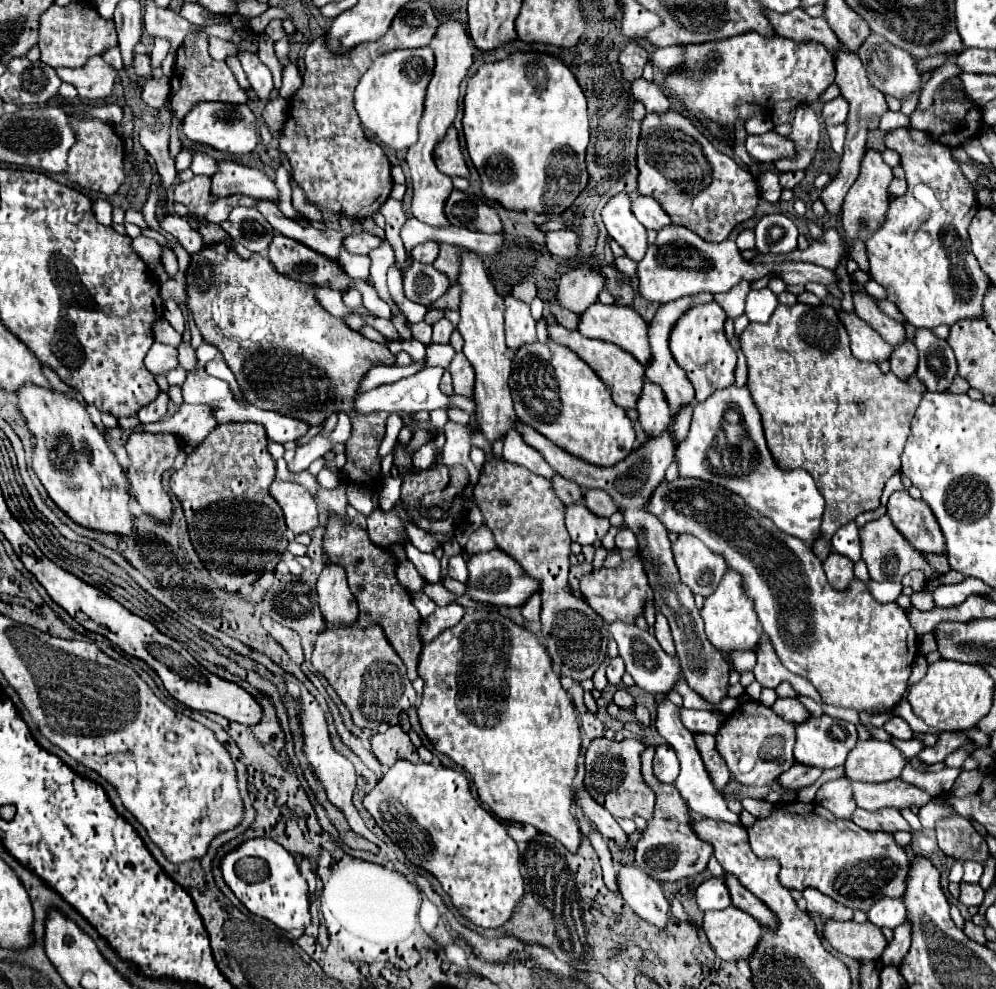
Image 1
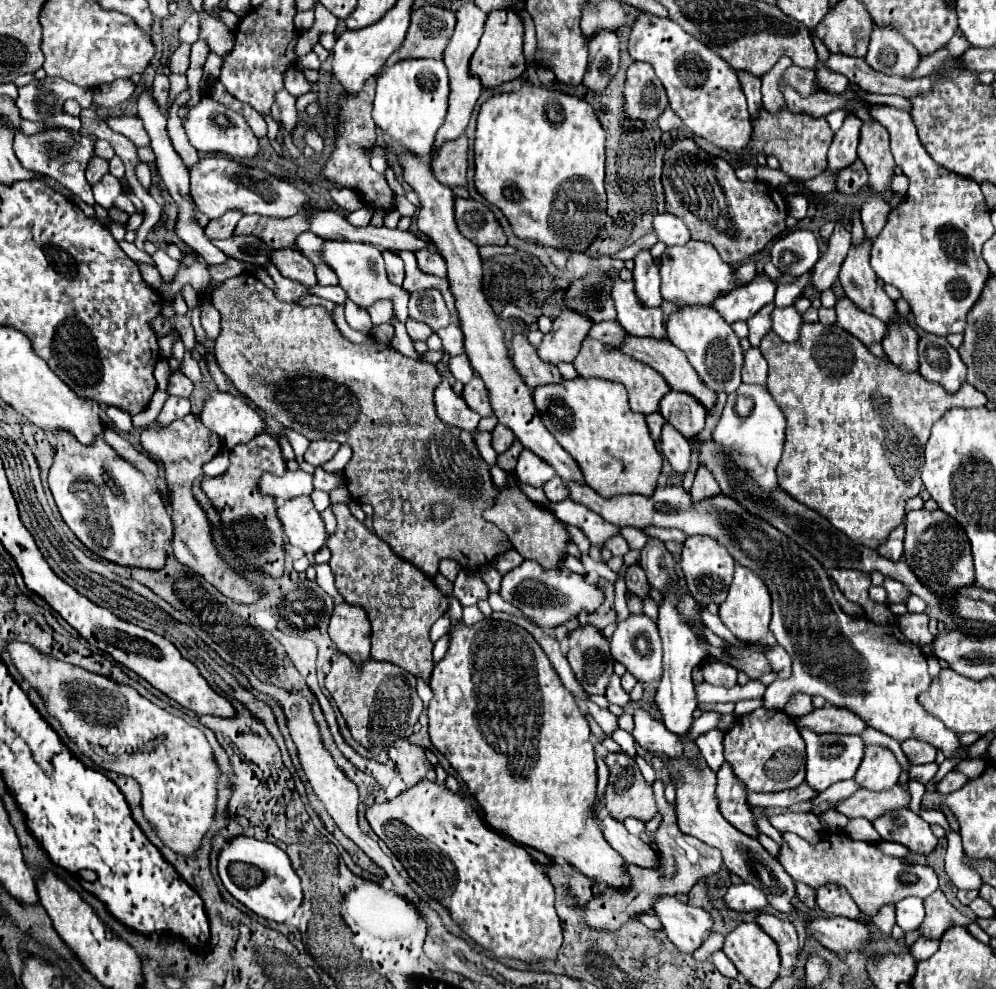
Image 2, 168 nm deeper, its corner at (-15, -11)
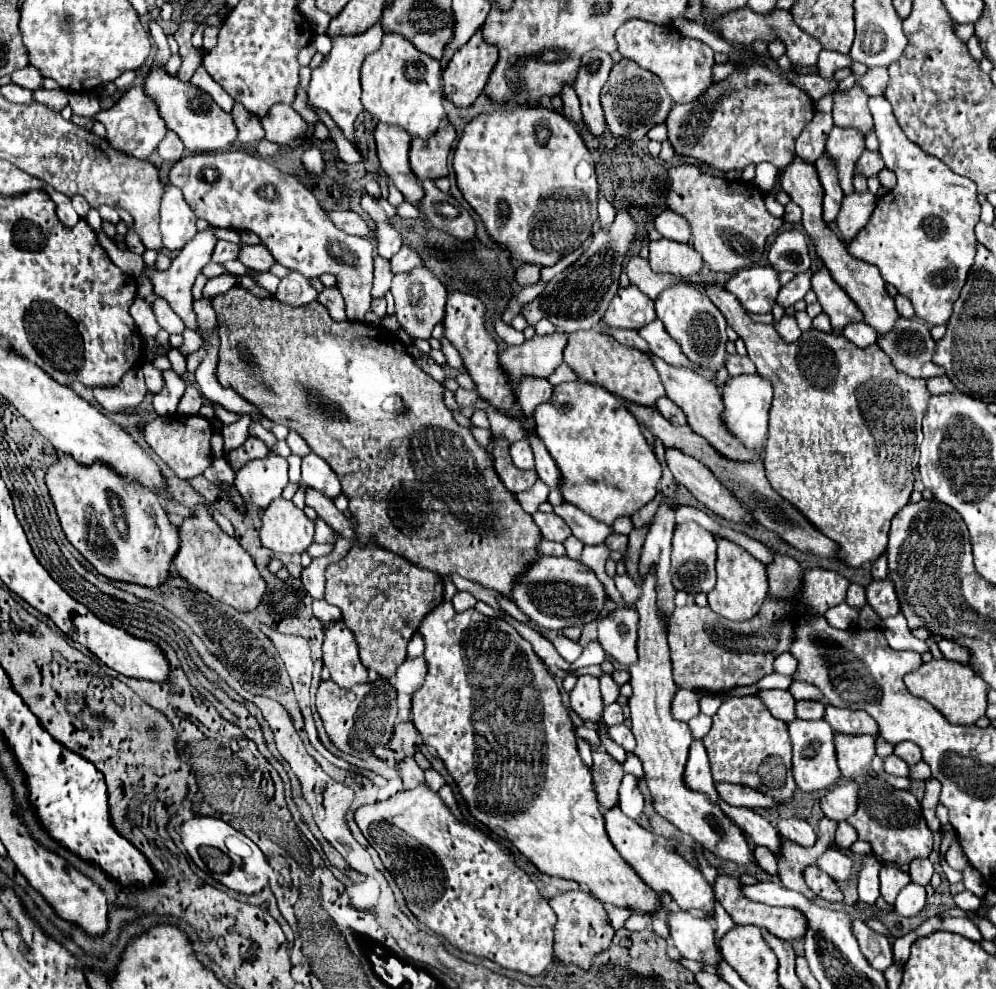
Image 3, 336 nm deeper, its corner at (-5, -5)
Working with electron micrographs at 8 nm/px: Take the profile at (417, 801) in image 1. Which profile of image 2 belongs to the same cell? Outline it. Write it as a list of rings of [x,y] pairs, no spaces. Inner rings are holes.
[[[418,781],[398,797],[372,805],[366,811],[366,819],[376,835],[396,853],[408,875],[422,885],[432,899],[448,907],[462,931],[482,947],[490,949],[492,955],[522,961],[556,957],[562,945],[562,923],[554,909],[554,887],[548,875],[522,845],[492,831],[464,797],[436,781]]]

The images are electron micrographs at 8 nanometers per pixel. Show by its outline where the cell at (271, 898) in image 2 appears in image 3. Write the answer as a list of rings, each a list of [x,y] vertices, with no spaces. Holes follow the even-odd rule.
[[[194,815],[192,819],[182,821],[178,833],[180,833],[180,837],[182,837],[182,845],[186,847],[188,855],[192,857],[192,861],[194,861],[202,871],[206,869],[204,861],[202,861],[200,855],[198,855],[198,849],[200,849],[202,845],[216,847],[216,849],[220,849],[222,853],[226,853],[226,855],[232,859],[232,865],[230,865],[230,871],[228,871],[228,873],[222,873],[222,875],[212,873],[212,877],[214,877],[216,881],[220,881],[222,885],[226,885],[226,887],[230,887],[230,889],[234,889],[234,891],[238,891],[238,893],[246,893],[246,895],[256,893],[256,891],[260,891],[260,889],[264,889],[264,887],[268,885],[268,877],[270,877],[270,871],[272,871],[272,869],[270,869],[270,865],[268,865],[264,853],[262,853],[246,835],[242,835],[240,831],[236,831],[232,825],[224,823],[222,819],[218,819],[218,817],[200,817],[200,815]]]

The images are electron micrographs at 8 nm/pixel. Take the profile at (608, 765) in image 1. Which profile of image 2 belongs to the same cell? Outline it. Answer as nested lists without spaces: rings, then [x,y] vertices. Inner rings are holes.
[[[608,753],[604,761],[606,761],[608,769],[610,769],[608,787],[606,787],[606,793],[604,793],[608,813],[616,821],[624,821],[628,817],[640,819],[644,823],[650,821],[658,813],[658,807],[656,807],[656,801],[654,801],[654,791],[652,791],[652,785],[644,781],[644,777],[642,777],[638,765],[634,763],[634,759],[630,755],[626,755],[626,753]]]

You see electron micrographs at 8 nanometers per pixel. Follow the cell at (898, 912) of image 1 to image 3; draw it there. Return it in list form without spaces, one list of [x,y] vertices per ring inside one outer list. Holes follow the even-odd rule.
[[[908,883],[900,891],[900,895],[894,903],[894,909],[900,917],[914,917],[924,905],[926,905],[926,889],[922,885]]]

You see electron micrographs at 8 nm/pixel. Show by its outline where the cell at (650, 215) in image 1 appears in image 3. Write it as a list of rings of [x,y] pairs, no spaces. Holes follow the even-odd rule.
[[[666,209],[664,213],[660,213],[654,219],[654,227],[672,241],[680,241],[680,243],[690,243],[690,225],[686,223],[686,217]]]

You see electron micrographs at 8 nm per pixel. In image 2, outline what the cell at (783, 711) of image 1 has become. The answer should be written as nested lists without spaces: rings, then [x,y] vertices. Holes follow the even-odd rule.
[[[822,707],[814,709],[804,717],[794,717],[798,729],[810,729],[816,733],[846,733],[846,735],[860,735],[866,723],[842,707]]]

